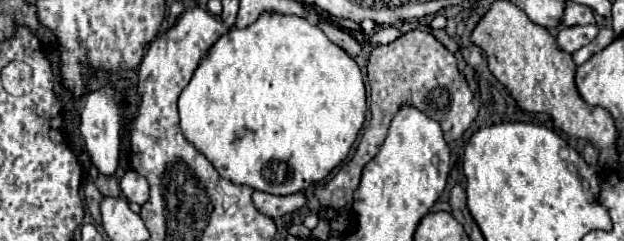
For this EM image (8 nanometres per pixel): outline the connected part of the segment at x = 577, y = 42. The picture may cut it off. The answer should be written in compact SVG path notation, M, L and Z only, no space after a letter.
M576 25L576 27L564 27L558 37L558 49L566 51L566 53L574 53L580 47L588 45L594 37L598 35L598 25Z

